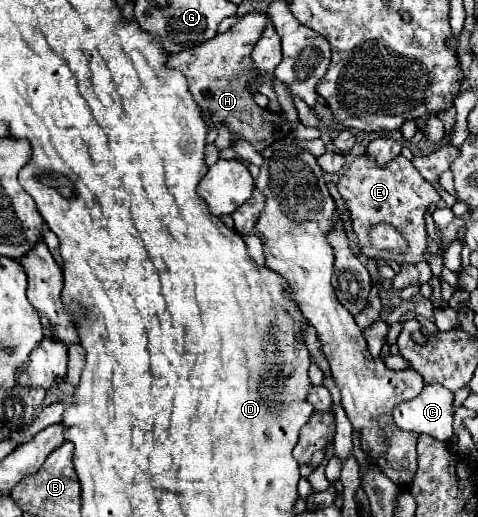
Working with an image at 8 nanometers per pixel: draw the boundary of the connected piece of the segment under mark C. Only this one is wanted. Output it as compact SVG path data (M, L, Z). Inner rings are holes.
M425 384L421 394L393 410L395 424L401 430L429 434L435 440L451 440L455 396L441 384Z

